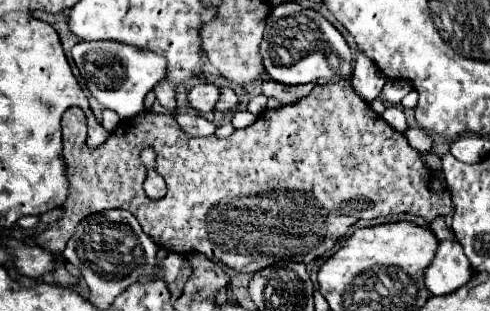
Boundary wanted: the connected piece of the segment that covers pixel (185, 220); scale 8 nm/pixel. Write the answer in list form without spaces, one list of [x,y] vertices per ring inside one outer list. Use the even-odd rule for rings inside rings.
[[[340,81],[340,83],[320,83],[312,89],[310,95],[306,95],[304,99],[300,99],[298,103],[292,103],[292,105],[282,105],[280,109],[266,109],[254,125],[246,127],[246,129],[236,129],[230,137],[226,139],[218,139],[216,135],[208,135],[208,137],[192,137],[192,135],[186,135],[176,119],[172,115],[160,115],[160,113],[152,113],[152,111],[144,111],[132,119],[126,119],[126,121],[120,121],[118,127],[114,129],[114,135],[108,137],[108,141],[96,149],[90,149],[86,145],[87,137],[87,121],[85,114],[80,107],[70,107],[64,117],[62,117],[62,133],[64,133],[64,161],[66,161],[66,177],[68,177],[68,197],[62,205],[62,217],[52,221],[46,229],[42,231],[38,237],[36,237],[36,243],[38,247],[44,247],[46,251],[52,251],[54,255],[60,255],[68,243],[68,239],[72,237],[78,221],[82,221],[84,217],[92,215],[92,213],[98,213],[98,211],[106,211],[106,209],[128,209],[142,225],[142,229],[152,237],[152,241],[170,251],[170,253],[180,253],[180,255],[192,255],[194,251],[196,253],[204,253],[208,259],[212,261],[218,261],[234,271],[240,271],[240,273],[250,273],[254,275],[256,271],[272,265],[272,263],[282,263],[282,261],[300,261],[300,263],[312,263],[314,259],[322,257],[326,251],[330,251],[336,241],[340,241],[348,229],[358,221],[358,219],[376,219],[376,217],[386,217],[390,213],[398,215],[398,213],[414,213],[414,215],[422,215],[428,223],[438,217],[438,215],[448,215],[452,211],[452,199],[450,199],[450,193],[444,191],[444,193],[432,193],[428,189],[428,179],[430,179],[430,171],[424,167],[422,159],[420,159],[420,153],[416,149],[410,147],[408,139],[404,133],[392,129],[354,89],[348,81]],[[144,147],[154,147],[156,149],[156,173],[160,173],[166,181],[166,187],[168,187],[168,193],[166,197],[154,201],[146,195],[144,191],[144,179],[146,179],[146,167],[140,163],[140,151]]]

